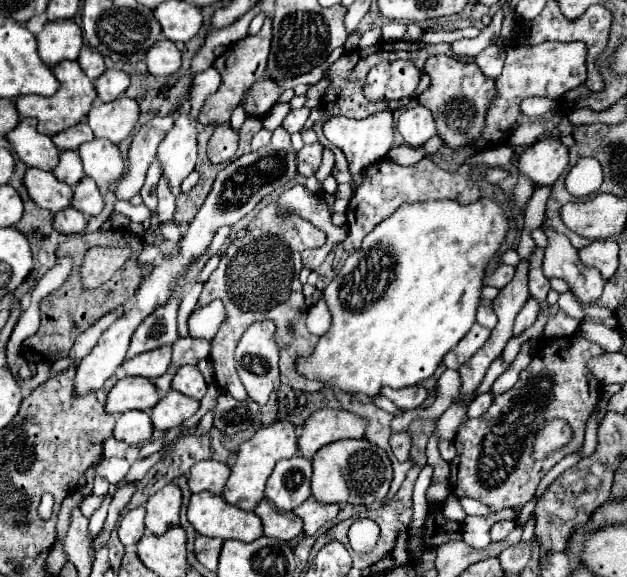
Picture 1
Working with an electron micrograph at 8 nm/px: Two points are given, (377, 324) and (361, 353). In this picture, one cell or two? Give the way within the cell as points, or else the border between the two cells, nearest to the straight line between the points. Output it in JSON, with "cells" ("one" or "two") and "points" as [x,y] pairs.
{"cells":"one","points":[[368,339]]}

